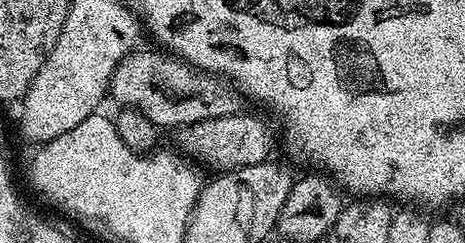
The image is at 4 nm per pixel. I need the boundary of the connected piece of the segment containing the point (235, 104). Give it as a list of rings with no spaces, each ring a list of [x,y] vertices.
[[[163,49],[156,51],[131,51],[112,74],[111,98],[117,99],[120,107],[133,107],[146,113],[158,129],[179,129],[189,123],[201,123],[223,115],[239,115],[245,110],[245,96],[235,83],[198,71],[185,59],[179,59]]]

